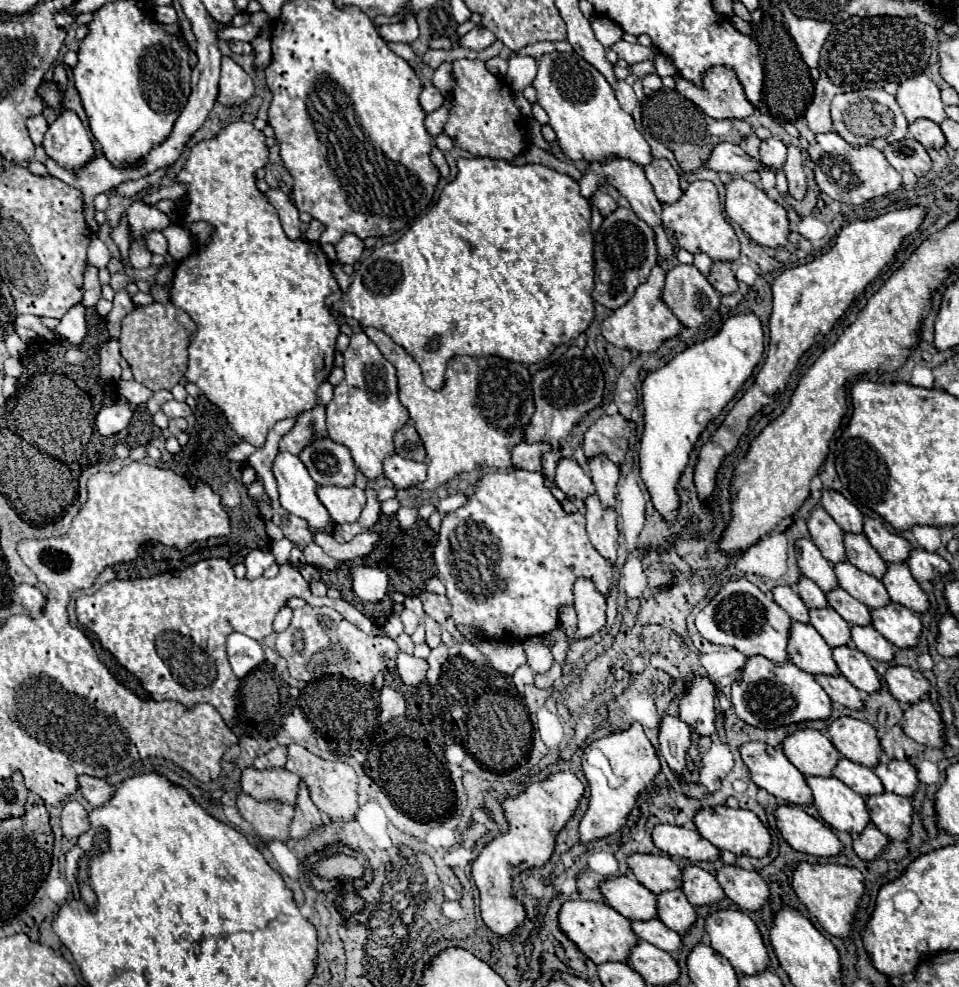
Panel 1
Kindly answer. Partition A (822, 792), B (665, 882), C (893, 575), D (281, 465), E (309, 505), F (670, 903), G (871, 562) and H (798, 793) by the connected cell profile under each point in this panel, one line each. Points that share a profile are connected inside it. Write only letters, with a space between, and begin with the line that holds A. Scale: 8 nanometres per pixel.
A
B
C
D E
F
G
H

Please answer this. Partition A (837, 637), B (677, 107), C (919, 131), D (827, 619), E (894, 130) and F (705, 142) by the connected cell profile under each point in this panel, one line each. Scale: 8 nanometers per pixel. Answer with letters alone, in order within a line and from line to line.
A D
B F
C
E

